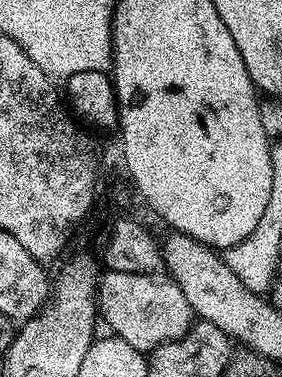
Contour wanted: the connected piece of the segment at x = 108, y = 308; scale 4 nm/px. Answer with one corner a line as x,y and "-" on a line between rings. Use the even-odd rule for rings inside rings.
108,270
98,282
98,314
109,326
107,328
113,335
121,337
127,344
132,345
141,352
151,352
156,346
166,344
170,340
183,338
188,329
192,327
194,315
190,308
190,300
182,296
182,288
171,280
163,282
160,276
150,274
135,274
134,272
122,272

